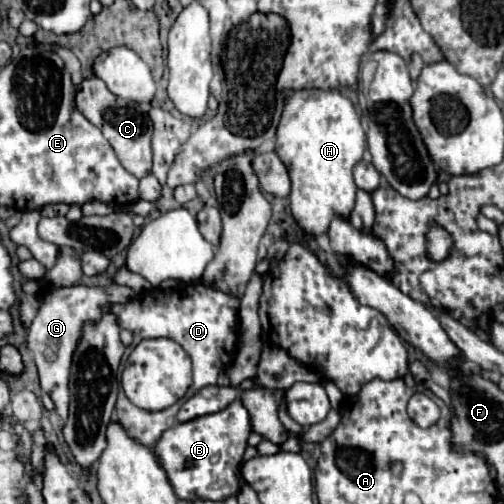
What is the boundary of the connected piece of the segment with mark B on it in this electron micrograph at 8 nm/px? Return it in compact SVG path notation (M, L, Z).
M235 399L221 413L209 417L195 417L193 421L169 427L153 447L157 463L163 467L175 495L183 501L225 501L239 493L235 469L245 453L247 437L251 433L249 413L239 399Z

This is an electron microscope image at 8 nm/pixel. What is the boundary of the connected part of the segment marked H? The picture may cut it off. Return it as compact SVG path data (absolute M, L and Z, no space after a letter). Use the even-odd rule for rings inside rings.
M303 89L287 99L277 127L275 153L289 171L291 215L305 233L315 237L329 229L333 217L349 219L357 193L353 167L361 161L363 151L365 133L359 115L337 89Z

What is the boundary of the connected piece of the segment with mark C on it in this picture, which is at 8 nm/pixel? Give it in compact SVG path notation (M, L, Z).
M99 77L83 79L83 83L77 89L77 109L95 125L101 129L105 139L113 145L121 165L135 175L137 179L151 173L151 133L153 125L151 119L141 111L141 107L133 101L125 101L117 95L113 95L107 85Z

